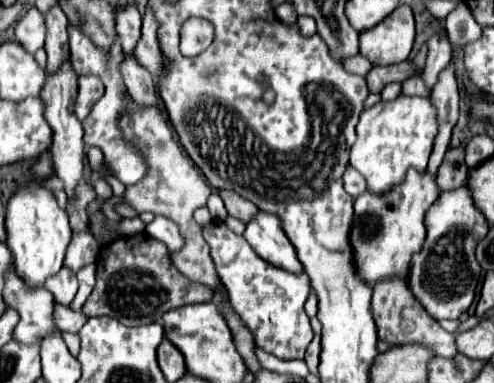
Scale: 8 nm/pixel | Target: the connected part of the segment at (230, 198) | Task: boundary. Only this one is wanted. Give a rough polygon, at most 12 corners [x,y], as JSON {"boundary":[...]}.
{"boundary":[[222,190],[228,214],[248,224],[258,208],[250,200]]}

